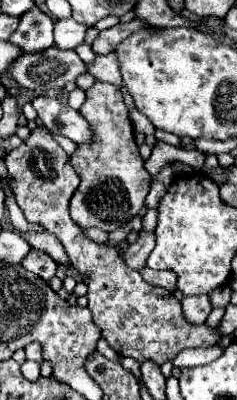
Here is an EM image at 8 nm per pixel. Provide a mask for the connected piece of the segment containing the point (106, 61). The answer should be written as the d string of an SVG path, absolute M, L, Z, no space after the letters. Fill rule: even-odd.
M114 52L106 56L96 56L92 64L86 64L86 72L92 74L96 81L114 82L120 88L122 76L120 76L120 68L118 68L118 60Z

